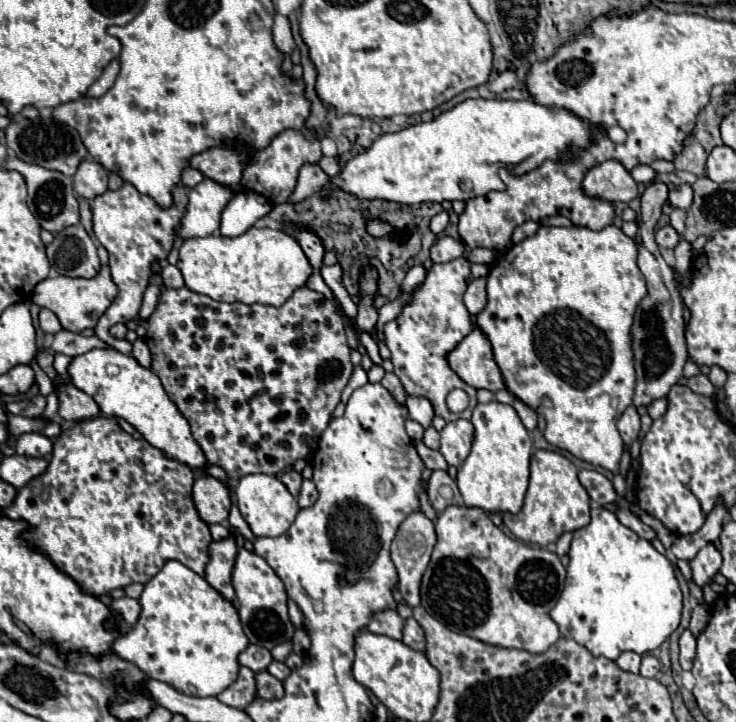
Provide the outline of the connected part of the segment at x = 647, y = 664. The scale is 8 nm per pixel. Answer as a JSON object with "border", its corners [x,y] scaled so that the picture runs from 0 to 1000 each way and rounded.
{"border":[[[875,907],[872,921],[870,921],[870,935],[872,938],[891,938],[897,929],[897,916],[889,907]]]}

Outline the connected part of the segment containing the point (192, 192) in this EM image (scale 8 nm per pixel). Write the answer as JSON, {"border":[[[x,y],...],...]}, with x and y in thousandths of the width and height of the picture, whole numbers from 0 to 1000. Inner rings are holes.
{"border":[[[261,231],[247,237],[247,253],[261,262],[255,262],[255,292],[247,301],[242,325],[247,331],[261,325],[291,325],[299,312],[302,289],[318,273],[318,265],[291,248],[277,245]]]}

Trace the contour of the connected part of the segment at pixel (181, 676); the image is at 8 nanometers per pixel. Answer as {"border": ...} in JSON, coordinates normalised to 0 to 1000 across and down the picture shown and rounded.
{"border":[[[228,777],[217,788],[217,794],[198,807],[196,821],[190,824],[190,838],[193,849],[188,863],[174,877],[160,882],[152,893],[152,902],[163,913],[171,913],[179,921],[190,924],[204,940],[223,943],[234,949],[239,957],[264,965],[296,963],[321,943],[321,935],[326,929],[323,907],[334,902],[340,891],[329,874],[321,838],[304,830],[291,813],[285,813],[285,807],[277,799],[272,799],[245,777]]]}

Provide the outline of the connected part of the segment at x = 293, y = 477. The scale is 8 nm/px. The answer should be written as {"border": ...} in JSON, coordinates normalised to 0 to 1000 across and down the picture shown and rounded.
{"border":[[[391,652],[391,655],[386,655],[383,661],[380,661],[380,666],[391,675],[391,680],[397,683],[397,686],[405,686],[405,680],[408,680],[408,672],[410,672],[410,658],[405,655],[405,652]]]}

